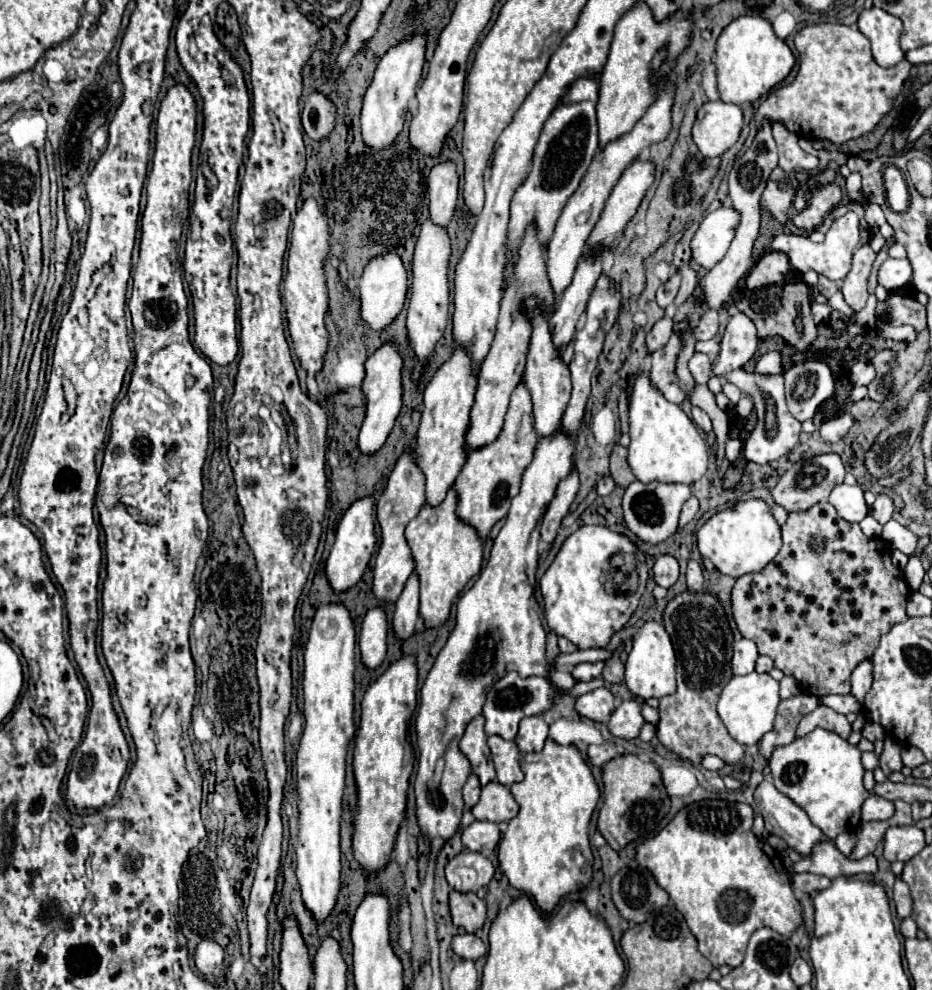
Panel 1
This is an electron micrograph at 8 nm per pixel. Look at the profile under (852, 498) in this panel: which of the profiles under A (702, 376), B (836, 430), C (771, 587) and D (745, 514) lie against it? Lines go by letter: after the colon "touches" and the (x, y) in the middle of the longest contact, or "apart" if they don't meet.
A: apart
B: apart
C: touches (840, 515)
D: apart

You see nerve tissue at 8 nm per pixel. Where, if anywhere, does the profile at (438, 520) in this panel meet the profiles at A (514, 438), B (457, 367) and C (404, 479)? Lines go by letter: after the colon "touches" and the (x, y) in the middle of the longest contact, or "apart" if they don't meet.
A: touches (464, 521)
B: touches (440, 502)
C: touches (406, 538)

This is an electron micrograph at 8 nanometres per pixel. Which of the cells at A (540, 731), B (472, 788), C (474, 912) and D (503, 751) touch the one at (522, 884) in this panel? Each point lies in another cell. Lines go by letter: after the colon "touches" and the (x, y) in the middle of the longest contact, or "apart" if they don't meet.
A: touches (537, 751)
B: apart
C: apart
D: touches (522, 773)

